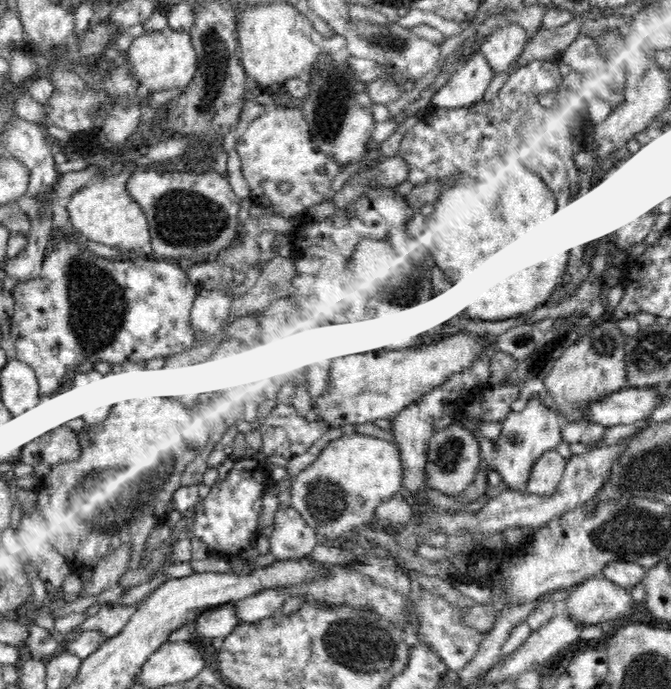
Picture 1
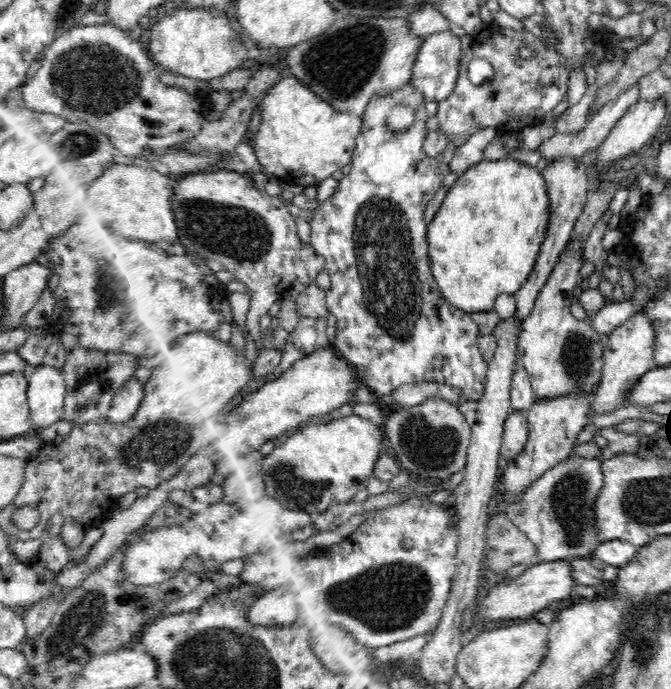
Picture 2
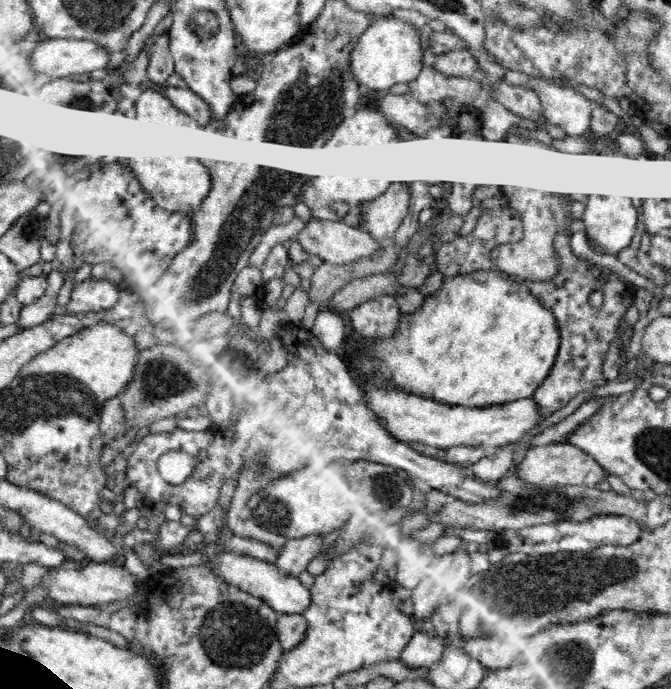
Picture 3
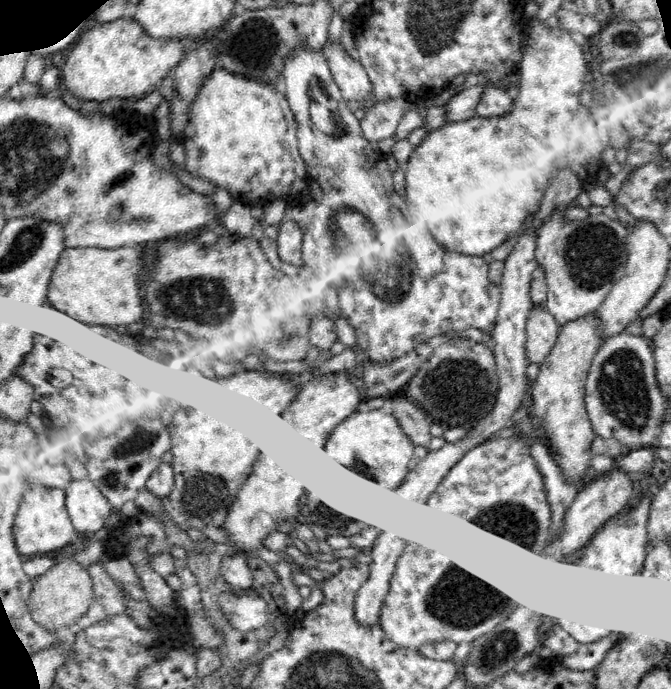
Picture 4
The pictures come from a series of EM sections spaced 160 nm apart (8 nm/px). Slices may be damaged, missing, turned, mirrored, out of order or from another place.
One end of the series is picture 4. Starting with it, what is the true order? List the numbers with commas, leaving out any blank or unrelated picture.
4, 2, 1, 3

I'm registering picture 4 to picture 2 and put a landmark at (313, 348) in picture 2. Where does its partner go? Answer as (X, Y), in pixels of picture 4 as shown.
(320, 362)

